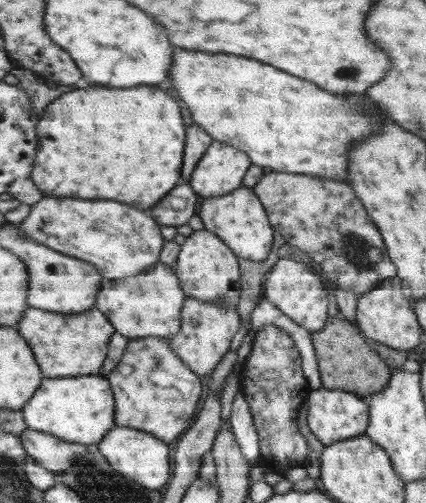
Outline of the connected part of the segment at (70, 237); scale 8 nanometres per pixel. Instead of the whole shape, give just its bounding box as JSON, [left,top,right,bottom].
[19,197,165,279]

